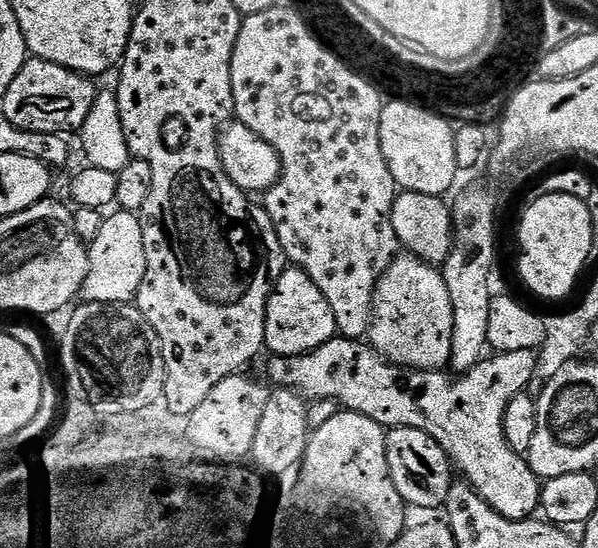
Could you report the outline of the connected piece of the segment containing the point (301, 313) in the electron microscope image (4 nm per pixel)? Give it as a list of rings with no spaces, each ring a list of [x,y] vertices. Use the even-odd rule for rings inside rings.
[[[286,268],[282,275],[277,275],[270,291],[266,319],[264,320],[267,351],[279,358],[291,358],[312,352],[338,334],[336,316],[332,316],[332,308],[328,308],[328,300],[324,300],[324,292],[312,284],[312,280],[297,268]]]

